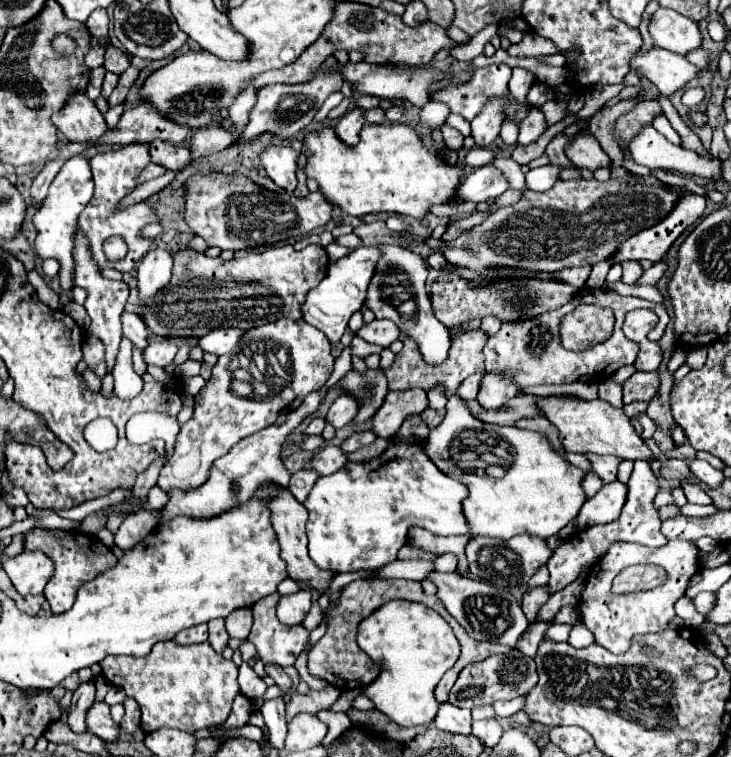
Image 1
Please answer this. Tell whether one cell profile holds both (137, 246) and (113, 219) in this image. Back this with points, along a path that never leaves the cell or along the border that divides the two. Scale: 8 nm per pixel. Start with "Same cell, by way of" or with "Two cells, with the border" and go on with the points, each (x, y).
Same cell, by way of (127, 232)

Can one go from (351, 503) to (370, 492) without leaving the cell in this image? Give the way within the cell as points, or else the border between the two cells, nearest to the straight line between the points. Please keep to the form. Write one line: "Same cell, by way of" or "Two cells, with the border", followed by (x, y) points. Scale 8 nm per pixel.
Same cell, by way of (362, 503)

